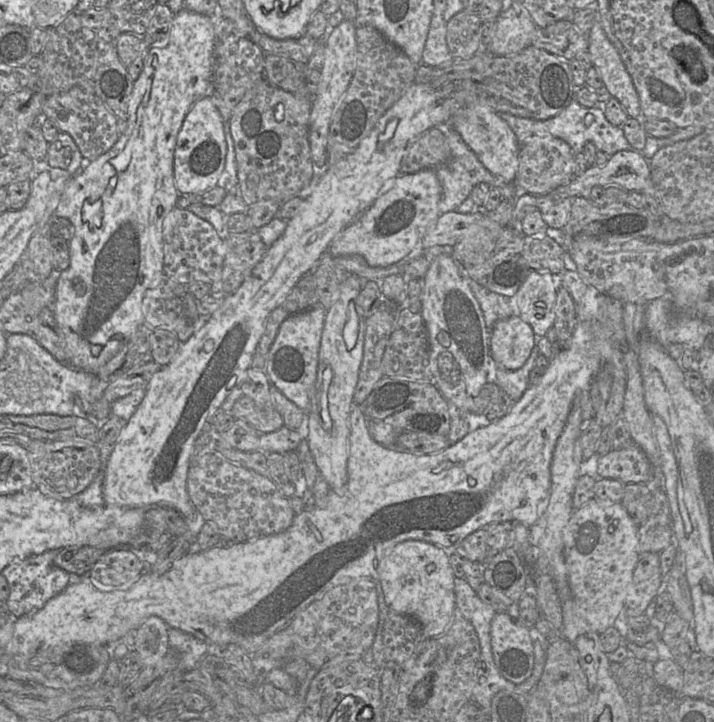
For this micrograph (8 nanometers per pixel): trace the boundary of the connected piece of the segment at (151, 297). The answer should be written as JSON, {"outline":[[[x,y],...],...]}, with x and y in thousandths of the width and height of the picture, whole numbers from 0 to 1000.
{"outline":[[[230,380],[224,392],[204,403],[199,417],[200,452],[213,457],[228,454],[242,458],[254,475],[272,461],[270,445],[262,436],[256,411],[259,395]]]}

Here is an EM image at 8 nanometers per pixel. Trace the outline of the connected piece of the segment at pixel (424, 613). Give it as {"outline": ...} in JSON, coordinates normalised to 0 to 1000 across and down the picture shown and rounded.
{"outline":[[[590,748],[560,751],[531,780],[528,802],[545,845],[580,857],[598,884],[620,880],[632,866],[637,843],[637,799],[629,770],[618,759]]]}

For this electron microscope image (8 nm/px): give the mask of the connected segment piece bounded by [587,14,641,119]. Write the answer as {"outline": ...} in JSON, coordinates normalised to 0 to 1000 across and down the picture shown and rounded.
{"outline":[[[840,19],[839,29],[835,29],[824,44],[824,55],[825,61],[822,71],[826,75],[831,93],[838,97],[843,107],[846,120],[849,120],[852,127],[870,143],[881,162],[898,165],[895,134],[887,118],[884,105],[864,68],[846,44],[840,32]]]}

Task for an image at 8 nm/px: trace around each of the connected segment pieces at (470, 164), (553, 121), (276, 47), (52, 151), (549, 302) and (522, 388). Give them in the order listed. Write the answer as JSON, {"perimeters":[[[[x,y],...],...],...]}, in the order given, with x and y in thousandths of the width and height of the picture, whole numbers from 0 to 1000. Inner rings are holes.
{"perimeters":[[[[616,172],[609,175],[623,187],[630,205],[630,220],[626,226],[611,229],[605,234],[611,238],[619,259],[619,267],[613,283],[618,296],[640,292],[648,278],[657,273],[660,263],[668,255],[679,252],[689,259],[689,249],[693,245],[668,219],[665,212],[653,201],[643,184],[630,172]]],[[[805,137],[783,158],[766,166],[731,163],[709,155],[697,157],[697,159],[711,172],[717,181],[721,181],[721,188],[727,190],[728,194],[742,191],[742,188],[776,188],[796,198],[805,213],[814,211],[822,197],[831,197],[836,208],[853,215],[873,208],[888,208],[875,191],[870,176],[857,173],[849,165],[842,150],[817,148]],[[749,183],[752,183],[752,187]]],[[[352,28],[352,43],[346,48],[364,64],[371,73],[399,78],[412,86],[430,87],[450,55],[443,55],[427,47],[417,53],[389,55],[368,46]]],[[[84,181],[80,191],[67,199],[64,215],[70,234],[85,234],[104,242],[118,230],[115,216],[102,191],[92,183]]],[[[744,374],[721,407],[727,439],[752,465],[763,465],[776,450],[780,399],[779,382]]],[[[749,478],[738,500],[724,512],[706,512],[695,504],[695,532],[718,557],[728,554],[742,535],[742,515],[755,490],[755,483]]]]}

